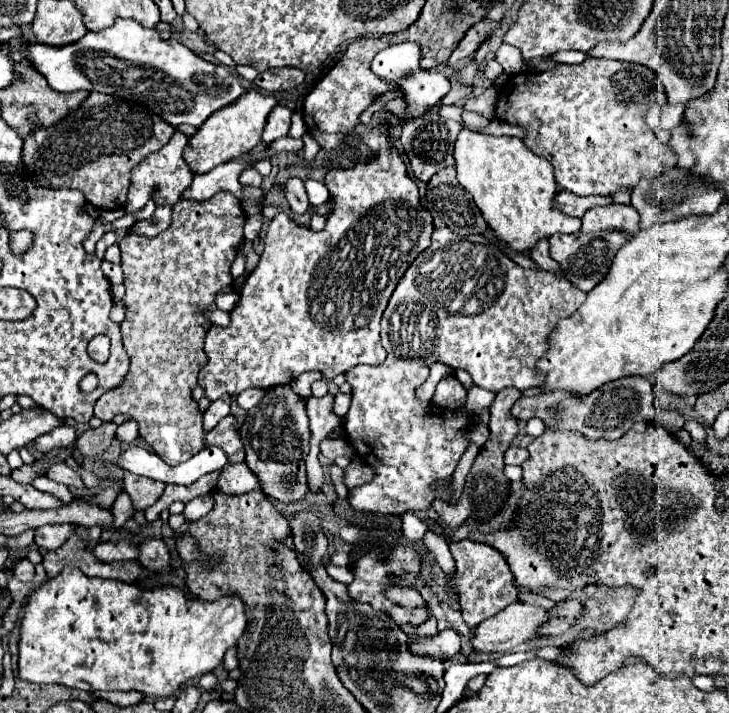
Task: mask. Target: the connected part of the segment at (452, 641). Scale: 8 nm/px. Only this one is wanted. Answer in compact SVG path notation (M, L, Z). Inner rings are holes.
M443 630L435 638L409 642L409 648L415 656L429 656L429 658L447 660L461 650L461 638L453 630Z

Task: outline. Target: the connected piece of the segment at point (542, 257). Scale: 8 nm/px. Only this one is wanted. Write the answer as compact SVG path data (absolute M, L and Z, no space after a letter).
M537 242L537 246L529 252L531 260L535 260L543 270L549 270L549 272L555 272L555 260L549 256L549 246L547 242Z

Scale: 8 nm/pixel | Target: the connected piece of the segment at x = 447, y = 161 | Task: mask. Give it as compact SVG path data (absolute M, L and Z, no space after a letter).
M429 110L419 120L413 120L413 122L403 126L401 144L403 144L405 156L409 158L409 168L411 168L415 178L419 178L423 182L429 182L431 176L437 174L439 170L443 170L447 166L453 166L453 144L457 140L459 130L461 130L459 122L445 120L435 110Z

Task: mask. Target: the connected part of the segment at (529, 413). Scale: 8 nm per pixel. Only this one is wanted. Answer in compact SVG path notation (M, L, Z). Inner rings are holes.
M627 376L627 378L613 380L611 384L603 384L603 388L597 388L587 398L583 396L583 400L575 400L575 396L567 396L567 392L545 392L535 398L521 396L515 402L511 414L523 422L531 418L539 418L549 430L575 430L591 440L601 440L601 438L617 440L635 422L653 422L657 416L657 406L655 406L655 394L651 382L647 378Z

